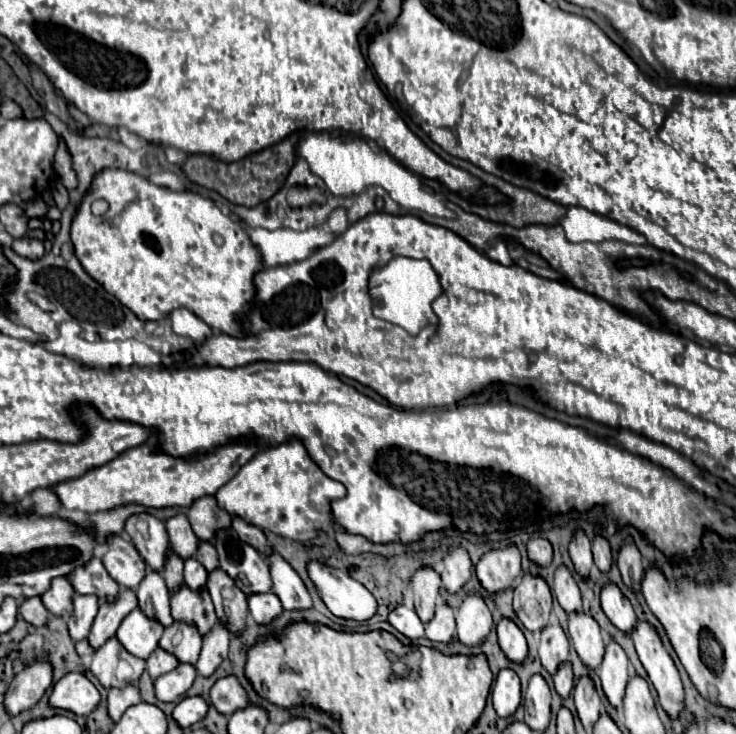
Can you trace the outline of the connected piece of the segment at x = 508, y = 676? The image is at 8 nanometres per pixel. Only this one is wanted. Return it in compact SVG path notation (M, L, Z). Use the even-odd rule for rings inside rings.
M513 669L499 671L491 689L491 697L499 717L509 717L515 713L515 709L521 703L521 689L519 689L519 677Z

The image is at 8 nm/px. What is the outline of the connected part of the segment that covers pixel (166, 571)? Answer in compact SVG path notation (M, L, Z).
M169 551L167 559L165 559L165 567L161 573L165 577L169 591L177 591L183 585L183 559L175 551Z

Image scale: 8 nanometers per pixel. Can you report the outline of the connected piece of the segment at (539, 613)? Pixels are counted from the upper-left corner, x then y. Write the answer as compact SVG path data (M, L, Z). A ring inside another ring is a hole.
M521 573L513 589L513 609L529 631L541 631L549 623L551 591L543 577Z

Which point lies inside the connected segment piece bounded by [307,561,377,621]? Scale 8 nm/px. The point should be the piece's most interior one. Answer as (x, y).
(345, 597)

